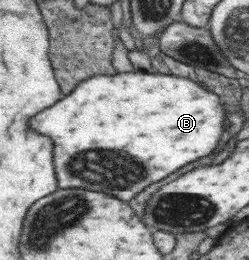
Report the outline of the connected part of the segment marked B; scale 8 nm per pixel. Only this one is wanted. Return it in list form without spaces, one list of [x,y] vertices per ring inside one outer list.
[[[134,70],[134,72],[119,74],[119,76],[98,75],[91,77],[91,80],[85,80],[83,84],[79,84],[75,88],[73,94],[69,94],[65,100],[55,104],[55,108],[49,108],[47,112],[43,112],[43,116],[35,116],[31,120],[30,128],[39,134],[51,136],[51,140],[55,144],[55,166],[59,172],[59,186],[61,188],[85,188],[85,190],[107,192],[113,196],[119,196],[121,200],[133,200],[149,184],[155,184],[155,182],[167,178],[169,174],[177,172],[179,168],[183,168],[199,158],[209,156],[221,142],[221,124],[223,124],[223,132],[225,132],[225,116],[227,116],[225,106],[219,100],[219,96],[211,94],[209,90],[199,86],[197,82],[193,82],[189,78],[179,78],[179,76],[163,76],[163,73],[145,74],[143,71]]]

